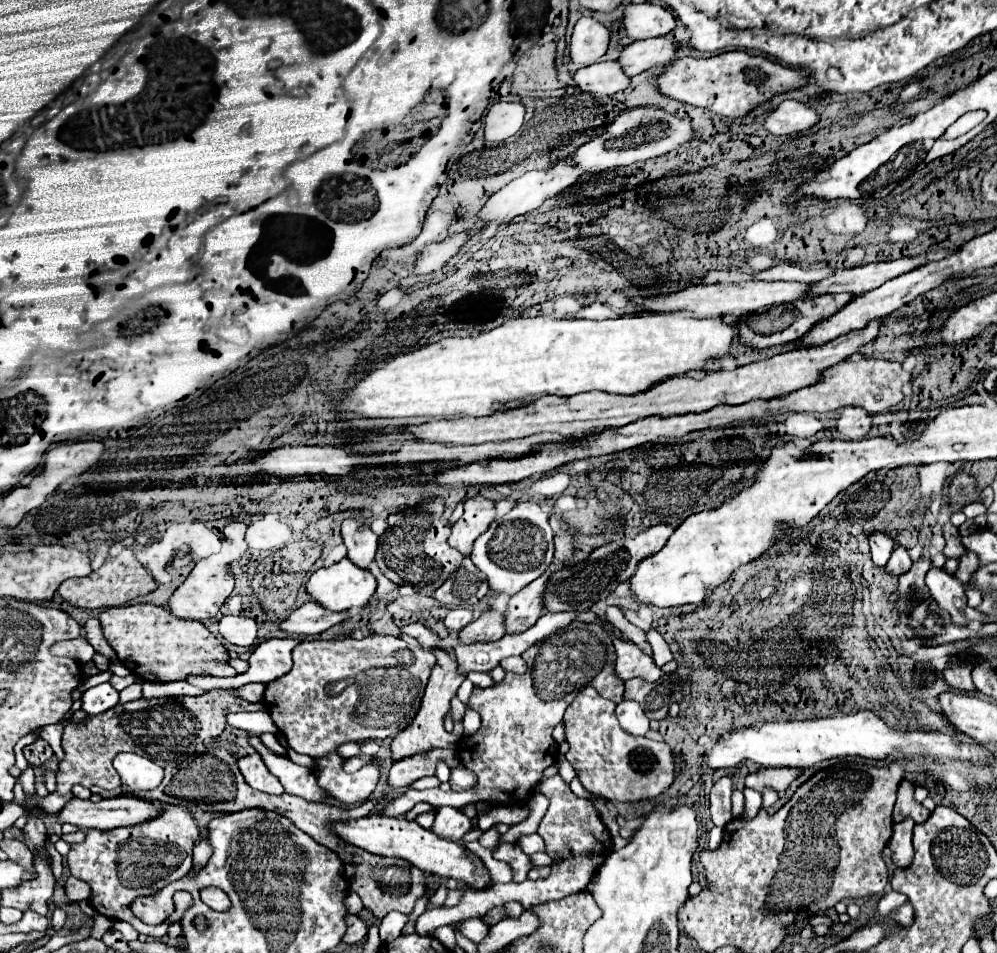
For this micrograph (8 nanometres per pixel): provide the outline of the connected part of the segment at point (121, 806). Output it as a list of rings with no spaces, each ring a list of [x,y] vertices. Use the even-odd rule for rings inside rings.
[[[122,793],[114,799],[102,799],[100,803],[82,801],[74,797],[60,811],[62,823],[72,823],[80,829],[100,829],[112,831],[116,827],[134,827],[144,821],[156,819],[162,813],[160,807],[152,805],[152,801],[138,799],[136,795]]]

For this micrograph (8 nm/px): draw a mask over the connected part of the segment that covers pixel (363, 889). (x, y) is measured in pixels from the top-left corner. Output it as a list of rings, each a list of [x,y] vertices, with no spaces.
[[[338,843],[338,845],[340,847],[336,847],[336,853],[340,853],[340,859],[344,863],[356,863],[360,867],[360,871],[356,871],[356,875],[350,879],[350,891],[360,895],[364,909],[368,911],[368,915],[372,919],[380,921],[390,911],[400,911],[404,915],[412,913],[416,901],[424,895],[424,889],[426,889],[426,879],[420,869],[416,869],[414,865],[410,865],[408,861],[402,861],[402,859],[372,855],[358,847],[348,847],[348,845],[342,847],[342,843]]]

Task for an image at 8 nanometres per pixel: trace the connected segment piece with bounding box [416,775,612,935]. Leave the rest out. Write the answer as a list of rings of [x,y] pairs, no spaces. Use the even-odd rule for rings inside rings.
[[[560,775],[544,779],[540,783],[540,793],[544,793],[550,801],[548,811],[536,829],[536,833],[544,839],[548,857],[552,859],[550,875],[546,879],[538,879],[538,881],[526,879],[520,885],[496,883],[494,889],[490,889],[490,891],[472,891],[470,889],[468,893],[462,895],[460,903],[456,907],[450,907],[450,909],[440,907],[440,909],[422,913],[422,917],[418,917],[418,921],[416,921],[416,931],[420,935],[432,935],[438,927],[458,925],[464,919],[480,919],[488,909],[492,909],[496,905],[504,905],[506,901],[520,901],[524,907],[530,907],[530,905],[540,905],[546,901],[562,899],[572,893],[582,893],[586,889],[586,885],[598,873],[600,865],[612,853],[612,837],[610,837],[606,825],[602,823],[596,807],[590,801],[576,797],[570,791],[568,783]]]

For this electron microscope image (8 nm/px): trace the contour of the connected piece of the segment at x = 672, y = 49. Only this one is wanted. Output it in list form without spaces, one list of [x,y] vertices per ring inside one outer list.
[[[668,37],[642,39],[634,41],[620,53],[620,65],[628,77],[634,77],[652,67],[668,67],[674,59],[678,59],[678,43]]]

